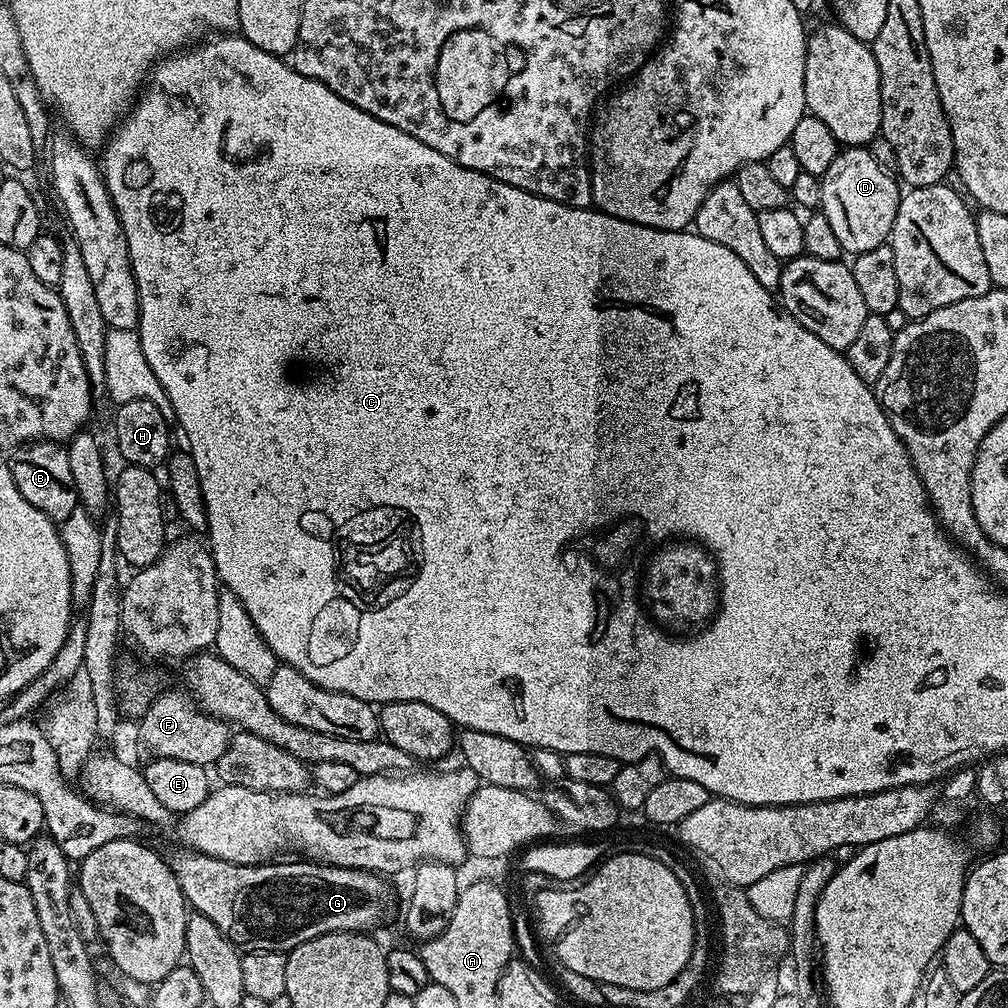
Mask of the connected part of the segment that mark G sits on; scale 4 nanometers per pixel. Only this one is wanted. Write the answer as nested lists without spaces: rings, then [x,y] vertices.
[[[179,850],[180,852],[167,853],[166,859],[168,865],[172,868],[174,878],[178,878],[178,886],[182,890],[185,901],[194,912],[206,914],[206,918],[210,918],[210,922],[214,922],[214,926],[218,926],[218,930],[222,930],[224,937],[231,944],[236,945],[241,950],[278,950],[279,952],[291,952],[293,948],[297,948],[302,942],[306,942],[310,938],[318,938],[322,934],[330,934],[331,932],[364,932],[372,930],[376,923],[383,918],[388,912],[388,907],[392,904],[392,888],[387,884],[383,875],[375,872],[364,872],[360,868],[338,868],[334,864],[326,864],[323,862],[304,862],[308,864],[276,864],[280,862],[265,862],[263,864],[235,864],[234,862],[226,862],[222,858],[214,858],[207,856],[201,852],[193,852],[191,850]]]

